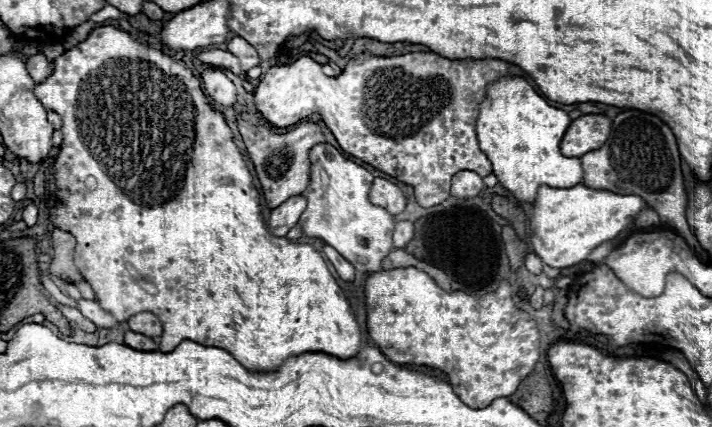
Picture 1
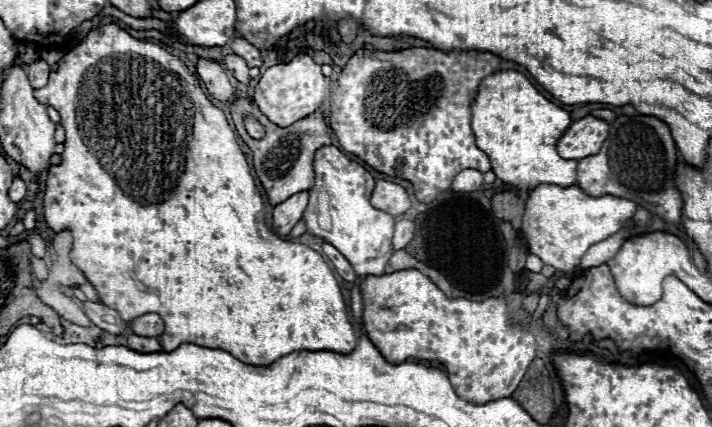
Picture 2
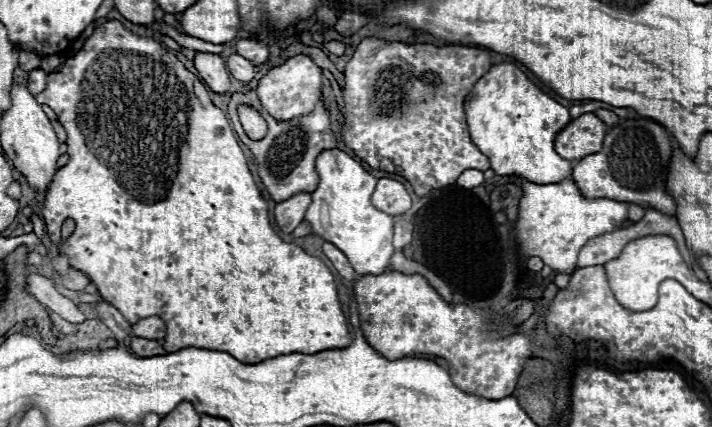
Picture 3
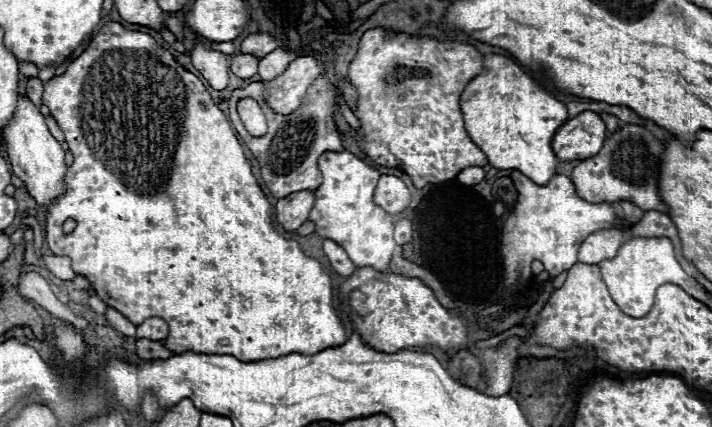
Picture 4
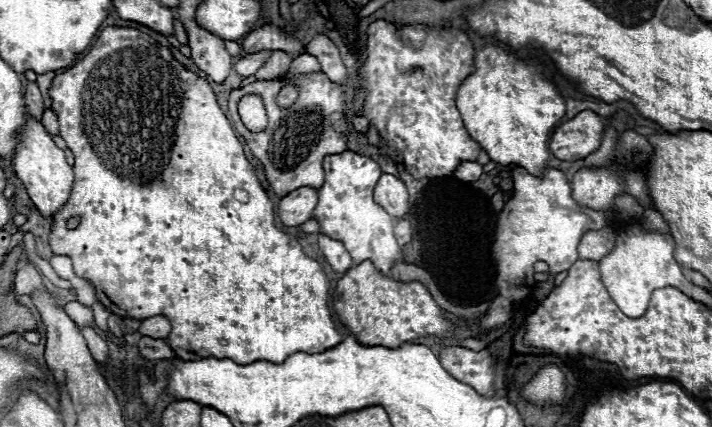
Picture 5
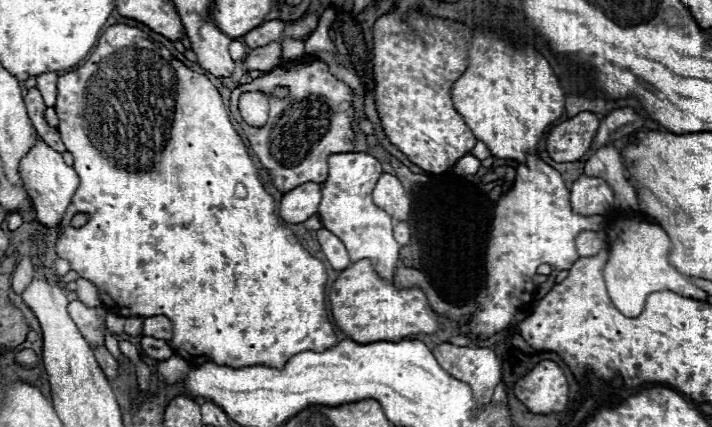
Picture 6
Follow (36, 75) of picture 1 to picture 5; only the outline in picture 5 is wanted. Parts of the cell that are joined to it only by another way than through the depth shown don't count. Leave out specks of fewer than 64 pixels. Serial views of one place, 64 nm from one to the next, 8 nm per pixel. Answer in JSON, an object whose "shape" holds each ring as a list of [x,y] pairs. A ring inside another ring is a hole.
{"shape":[[[30,82],[30,84],[26,86],[24,100],[26,100],[28,114],[40,122],[40,120],[42,120],[42,112],[44,112],[44,100],[42,100],[42,94],[40,94],[36,82]]]}

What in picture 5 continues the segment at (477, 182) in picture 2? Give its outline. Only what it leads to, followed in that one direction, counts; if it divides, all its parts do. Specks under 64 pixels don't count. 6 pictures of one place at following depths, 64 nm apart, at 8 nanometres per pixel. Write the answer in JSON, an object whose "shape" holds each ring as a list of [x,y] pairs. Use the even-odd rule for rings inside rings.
{"shape":[[[462,162],[456,170],[454,170],[454,176],[464,180],[464,182],[472,182],[472,180],[478,180],[482,174],[482,166],[478,162]]]}

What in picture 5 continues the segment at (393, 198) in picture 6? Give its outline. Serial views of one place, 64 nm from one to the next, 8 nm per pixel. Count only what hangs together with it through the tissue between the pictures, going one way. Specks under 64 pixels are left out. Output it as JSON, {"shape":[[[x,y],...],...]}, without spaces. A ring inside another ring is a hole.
{"shape":[[[382,174],[376,190],[374,190],[374,200],[392,216],[396,218],[404,218],[408,214],[408,192],[406,186],[400,178],[392,176],[392,174]]]}

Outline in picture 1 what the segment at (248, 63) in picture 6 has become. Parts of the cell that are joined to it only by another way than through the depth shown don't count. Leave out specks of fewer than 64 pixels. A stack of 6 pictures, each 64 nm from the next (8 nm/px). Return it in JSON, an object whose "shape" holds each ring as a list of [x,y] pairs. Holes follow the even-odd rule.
{"shape":[[[210,50],[210,52],[202,52],[202,54],[198,54],[198,60],[200,60],[202,64],[208,64],[208,66],[226,68],[226,70],[230,70],[232,74],[240,76],[244,82],[248,82],[246,74],[244,74],[244,72],[242,72],[242,68],[240,68],[240,60],[238,60],[234,54],[230,54],[230,52]]]}

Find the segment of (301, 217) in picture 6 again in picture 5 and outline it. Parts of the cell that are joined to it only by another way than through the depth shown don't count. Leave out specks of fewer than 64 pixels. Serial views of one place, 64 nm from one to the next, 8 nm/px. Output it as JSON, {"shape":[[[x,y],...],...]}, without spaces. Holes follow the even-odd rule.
{"shape":[[[302,186],[302,188],[296,188],[294,192],[286,194],[278,206],[282,224],[284,226],[304,224],[306,220],[312,218],[316,202],[318,202],[318,190],[310,188],[310,186]]]}

